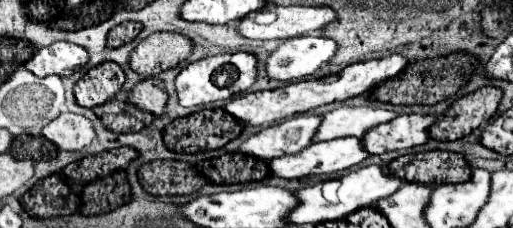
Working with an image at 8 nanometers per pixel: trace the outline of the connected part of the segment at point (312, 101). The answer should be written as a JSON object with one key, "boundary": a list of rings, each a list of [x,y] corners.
{"boundary":[[[392,54],[392,56],[370,60],[370,62],[356,62],[336,74],[330,74],[330,76],[324,76],[318,80],[302,80],[302,82],[294,82],[294,84],[276,88],[276,90],[244,94],[244,96],[228,102],[224,106],[224,110],[250,126],[268,126],[268,124],[274,124],[276,120],[284,120],[284,118],[326,106],[330,102],[340,102],[340,100],[348,100],[348,98],[354,98],[360,94],[368,94],[374,86],[384,84],[388,78],[396,78],[396,74],[404,72],[404,68],[408,64],[410,64],[410,60],[404,58],[402,54]]]}

